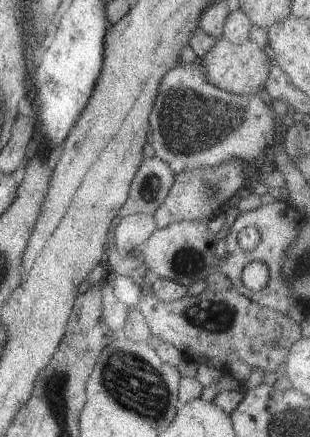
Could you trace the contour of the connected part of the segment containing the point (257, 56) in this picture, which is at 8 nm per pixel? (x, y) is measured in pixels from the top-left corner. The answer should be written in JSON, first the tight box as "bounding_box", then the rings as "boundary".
{"bounding_box":[200,38,271,95],"boundary":[[[223,38],[214,42],[211,49],[200,59],[200,66],[208,82],[218,90],[233,95],[258,94],[263,88],[271,61],[253,41],[232,44]]]}

